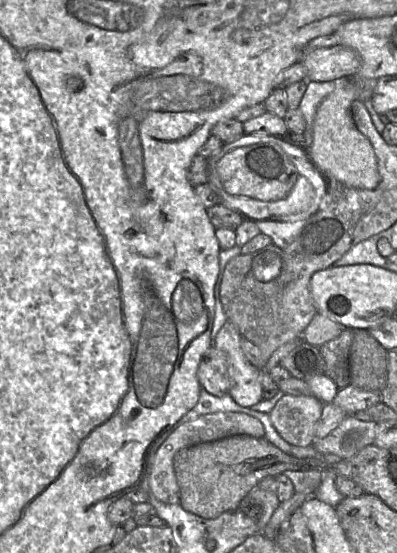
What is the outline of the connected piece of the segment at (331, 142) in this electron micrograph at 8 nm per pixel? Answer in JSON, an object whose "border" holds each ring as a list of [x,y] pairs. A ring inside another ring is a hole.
{"border":[[[354,79],[343,83],[329,94],[319,105],[314,123],[311,143],[308,144],[308,157],[320,174],[327,190],[331,179],[352,188],[373,190],[380,183],[377,158],[368,140],[356,127],[351,106],[356,100]]]}

